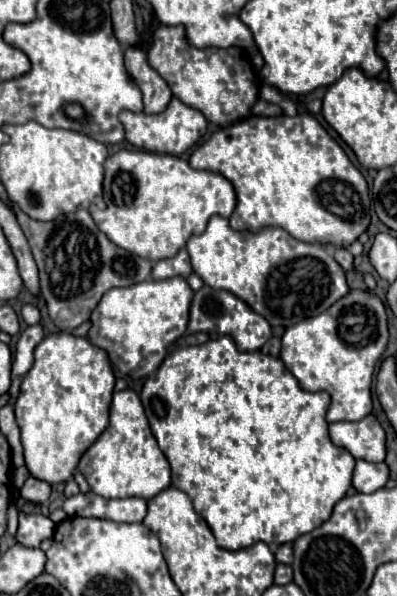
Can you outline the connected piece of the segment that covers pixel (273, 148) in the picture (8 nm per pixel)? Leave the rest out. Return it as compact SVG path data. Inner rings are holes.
M309 113L295 117L249 117L215 131L189 159L193 169L207 169L227 177L237 193L237 207L229 219L235 231L257 233L263 227L281 227L295 239L331 247L349 247L371 223L369 187L341 145Z

